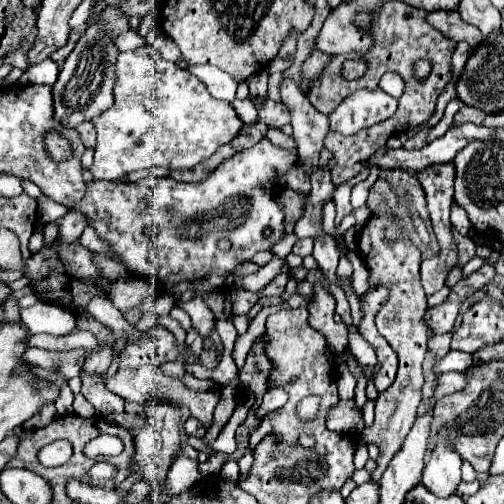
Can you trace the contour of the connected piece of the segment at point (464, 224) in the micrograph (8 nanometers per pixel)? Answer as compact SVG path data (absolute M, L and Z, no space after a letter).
M455 200L452 202L450 220L454 229L456 229L461 235L468 236L468 233L473 226L465 210L458 206Z

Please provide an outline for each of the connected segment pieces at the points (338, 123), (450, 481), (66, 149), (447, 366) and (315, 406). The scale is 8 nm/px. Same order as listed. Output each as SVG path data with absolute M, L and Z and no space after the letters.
M356 90L346 96L330 114L330 130L338 130L344 136L352 136L362 128L374 126L390 118L398 108L398 100L376 90Z
M446 440L436 442L436 450L430 452L428 462L422 472L422 486L436 494L438 498L448 498L452 494L458 494L456 488L462 482L460 478L460 456L452 450L452 446Z
M48 134L48 154L52 154L52 158L70 158L72 150L60 134Z
M450 350L450 352L440 360L440 364L434 366L434 372L438 372L438 374L454 372L454 370L456 370L456 372L464 372L464 370L468 370L466 364L468 364L468 368L472 366L472 356L470 356L470 354L462 354L462 352Z
M308 396L298 404L298 417L303 422L313 420L319 410L321 398L319 396Z

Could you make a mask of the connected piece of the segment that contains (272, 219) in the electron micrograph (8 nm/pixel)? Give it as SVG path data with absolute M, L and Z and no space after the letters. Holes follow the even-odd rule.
M264 138L256 146L236 152L234 156L220 162L208 174L208 178L200 182L176 182L170 176L166 178L148 176L134 184L96 180L94 184L88 186L84 198L74 208L86 214L88 224L96 228L98 236L112 246L112 250L124 260L124 264L132 270L136 278L146 280L150 276L158 276L158 282L164 282L164 290L170 294L182 294L186 290L196 292L196 298L190 300L190 304L184 302L176 302L176 304L190 314L192 326L200 332L200 336L206 336L214 328L216 320L212 310L204 304L204 294L222 290L226 286L226 276L230 274L232 268L240 264L242 256L254 256L260 250L270 250L284 236L282 232L284 212L274 196L280 192L280 188L274 188L274 192L270 192L270 186L284 186L284 174L292 168L296 160L298 160L296 152L280 150L272 146L268 138ZM146 226L158 226L160 234L156 238L148 238L144 234ZM266 226L272 228L270 236L264 236ZM222 238L230 242L228 250L222 250L218 246Z

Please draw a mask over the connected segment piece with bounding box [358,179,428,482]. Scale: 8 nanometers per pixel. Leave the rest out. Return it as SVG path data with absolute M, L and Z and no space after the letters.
M378 179L370 190L368 196L368 208L372 210L372 218L362 230L360 242L358 242L358 254L368 266L370 272L370 284L372 282L384 282L388 290L392 290L392 298L388 304L376 314L376 326L378 332L388 340L388 344L394 348L398 354L398 374L396 380L388 390L384 390L378 396L376 402L376 420L370 428L362 432L366 442L376 442L380 448L380 456L376 460L376 470L370 474L372 482L378 482L394 458L394 454L402 448L404 438L408 436L414 420L416 420L416 406L422 400L422 386L424 386L424 376L422 376L422 362L426 356L426 342L428 342L428 332L422 322L424 310L428 308L426 304L426 294L420 284L420 250L414 244L388 244L384 240L384 230L394 224L394 208L398 204L396 194L390 190L390 184L386 179Z

